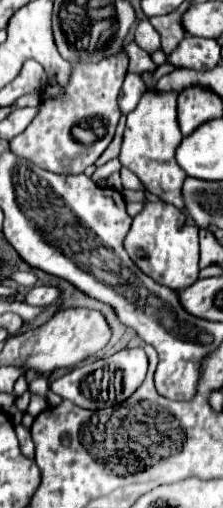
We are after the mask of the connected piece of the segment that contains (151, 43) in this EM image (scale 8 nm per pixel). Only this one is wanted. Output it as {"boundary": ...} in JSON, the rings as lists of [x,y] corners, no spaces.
{"boundary":[[[139,23],[135,29],[135,43],[145,49],[147,53],[153,53],[161,47],[161,39],[159,33],[153,29],[151,23]]]}

